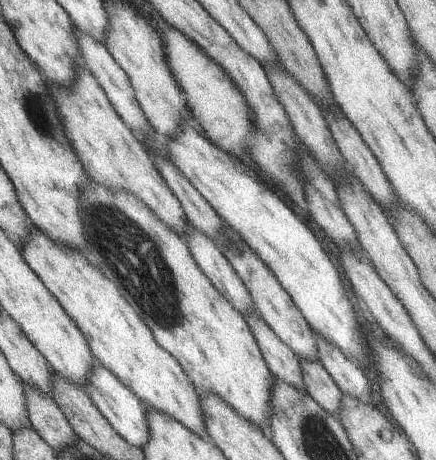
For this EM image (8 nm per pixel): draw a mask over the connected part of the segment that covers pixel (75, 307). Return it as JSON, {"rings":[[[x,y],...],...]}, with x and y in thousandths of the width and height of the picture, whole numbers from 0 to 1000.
{"rings":[[[71,487],[48,550],[73,591],[126,643],[151,683],[197,733],[222,791],[259,809],[323,870],[333,887],[374,896],[413,922],[475,952],[461,865],[415,791],[353,739],[339,707],[275,639],[266,622],[202,559],[126,528]]]}

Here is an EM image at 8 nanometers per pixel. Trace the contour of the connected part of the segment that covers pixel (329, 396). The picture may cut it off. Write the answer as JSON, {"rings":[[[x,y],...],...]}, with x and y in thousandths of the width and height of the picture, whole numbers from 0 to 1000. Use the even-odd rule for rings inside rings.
{"rings":[[[688,780],[700,852],[706,854],[743,891],[778,913],[773,900],[782,885],[782,848],[748,809],[741,791],[711,780]]]}

